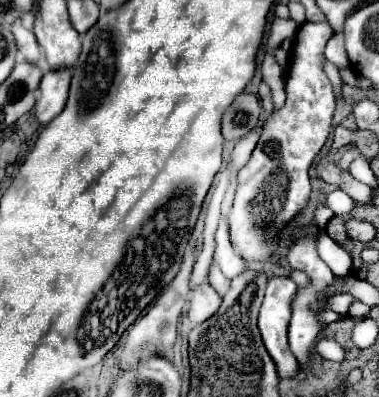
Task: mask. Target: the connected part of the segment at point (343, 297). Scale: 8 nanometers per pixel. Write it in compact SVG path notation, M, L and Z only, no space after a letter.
M338 294L329 298L326 298L323 302L324 306L328 310L332 310L339 314L347 314L349 307L358 301L350 294Z

